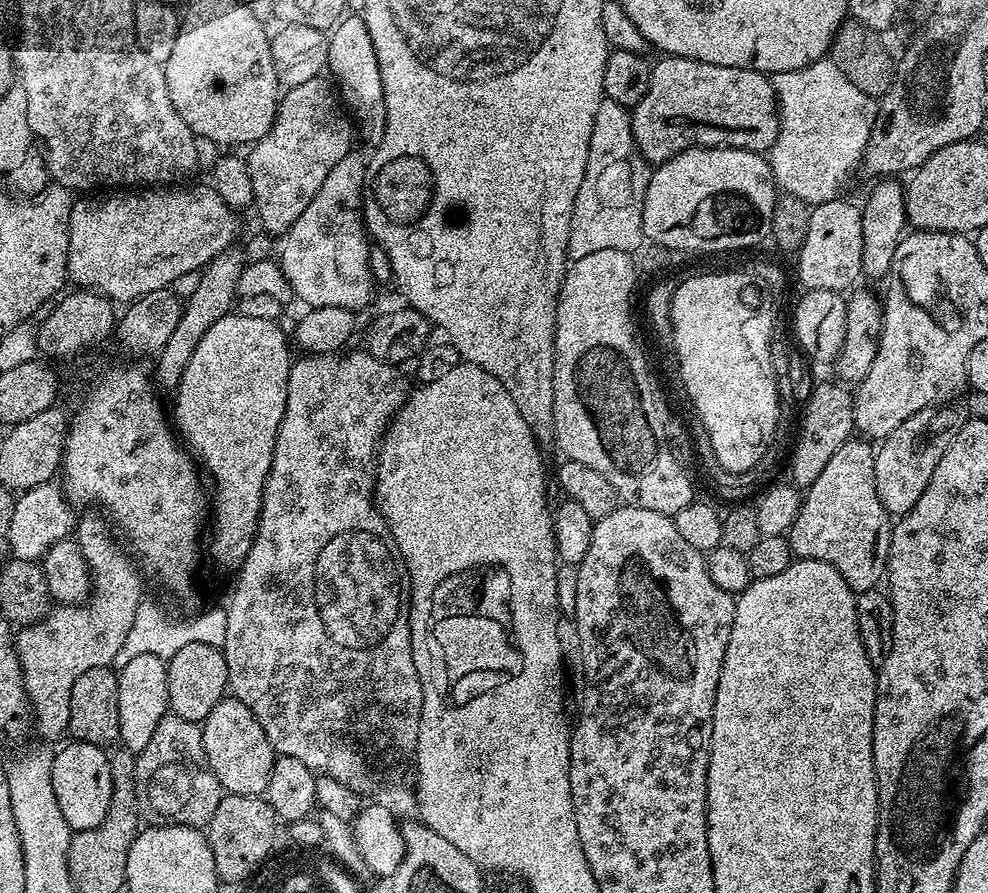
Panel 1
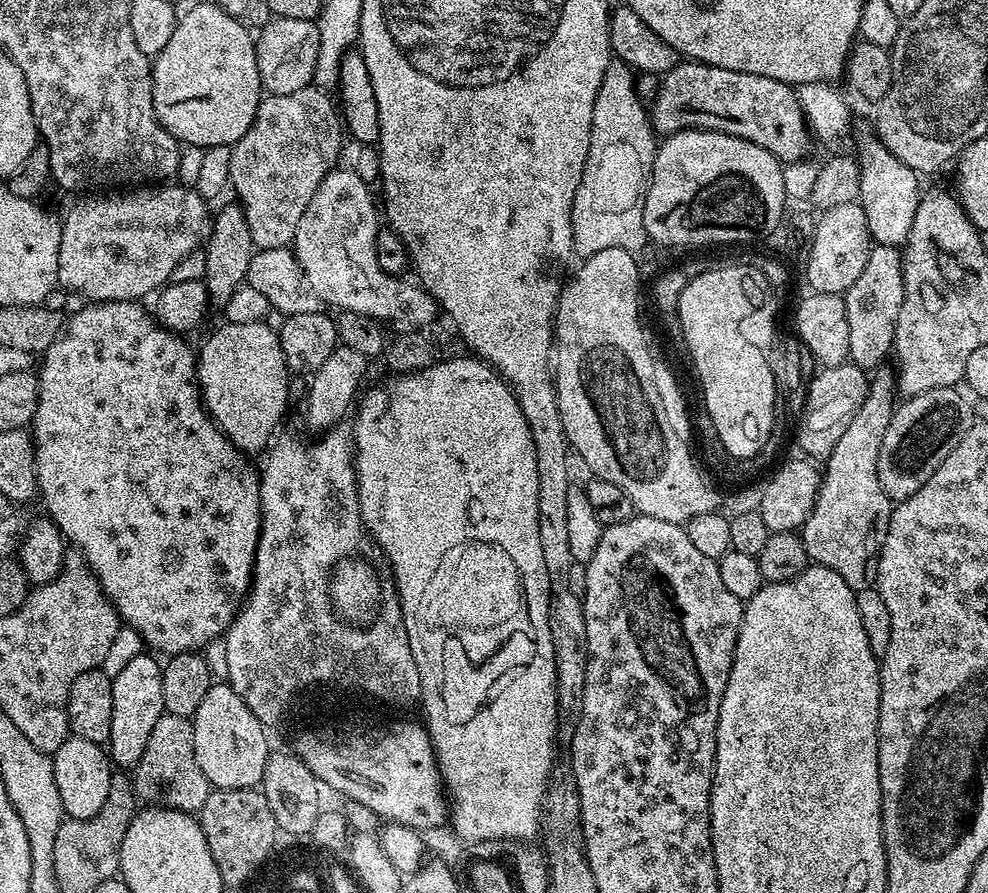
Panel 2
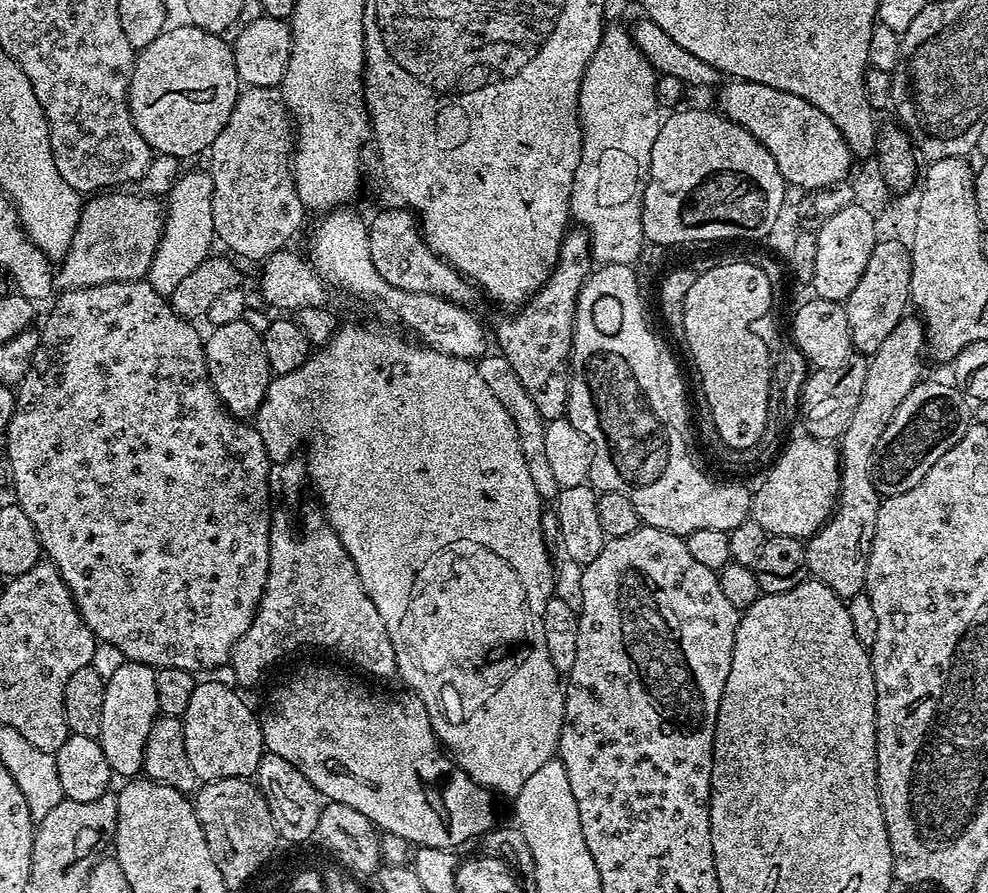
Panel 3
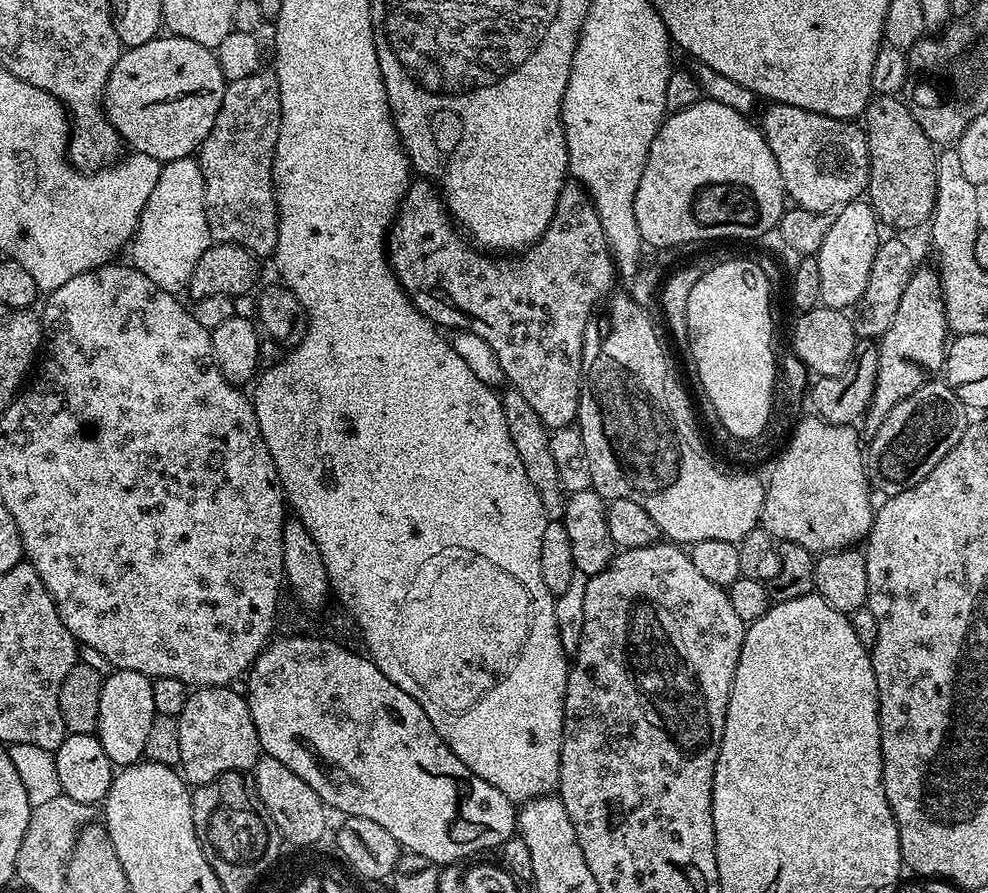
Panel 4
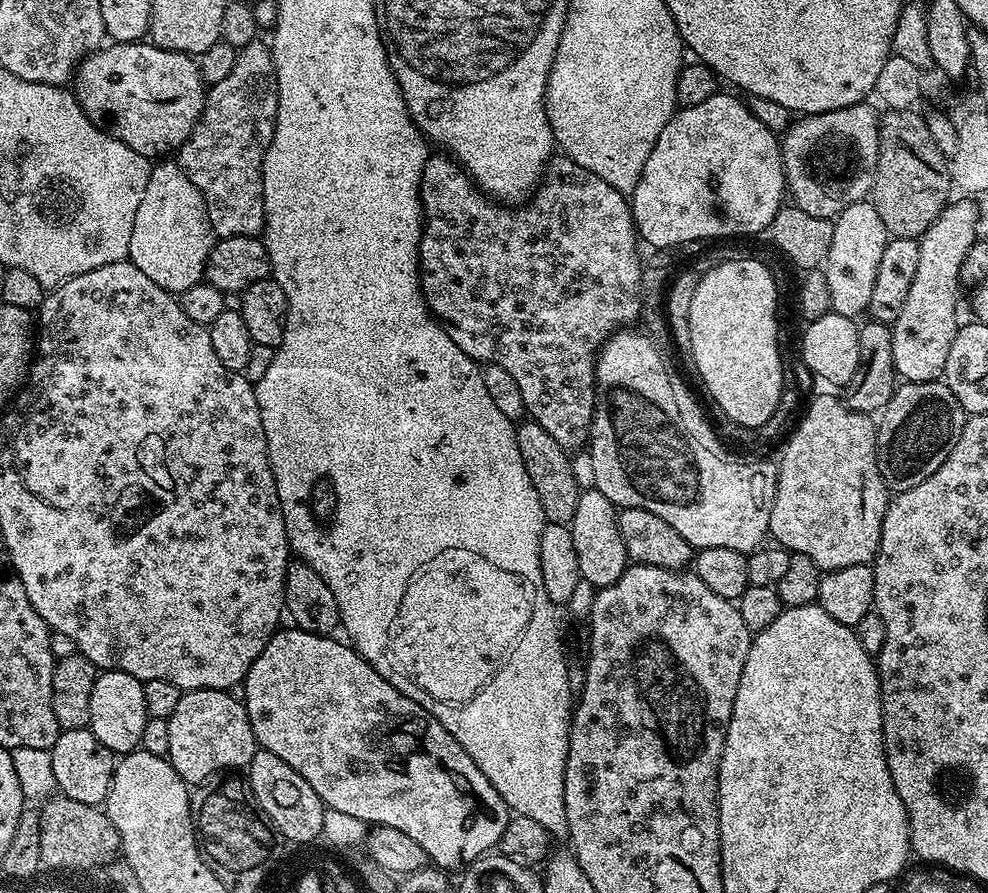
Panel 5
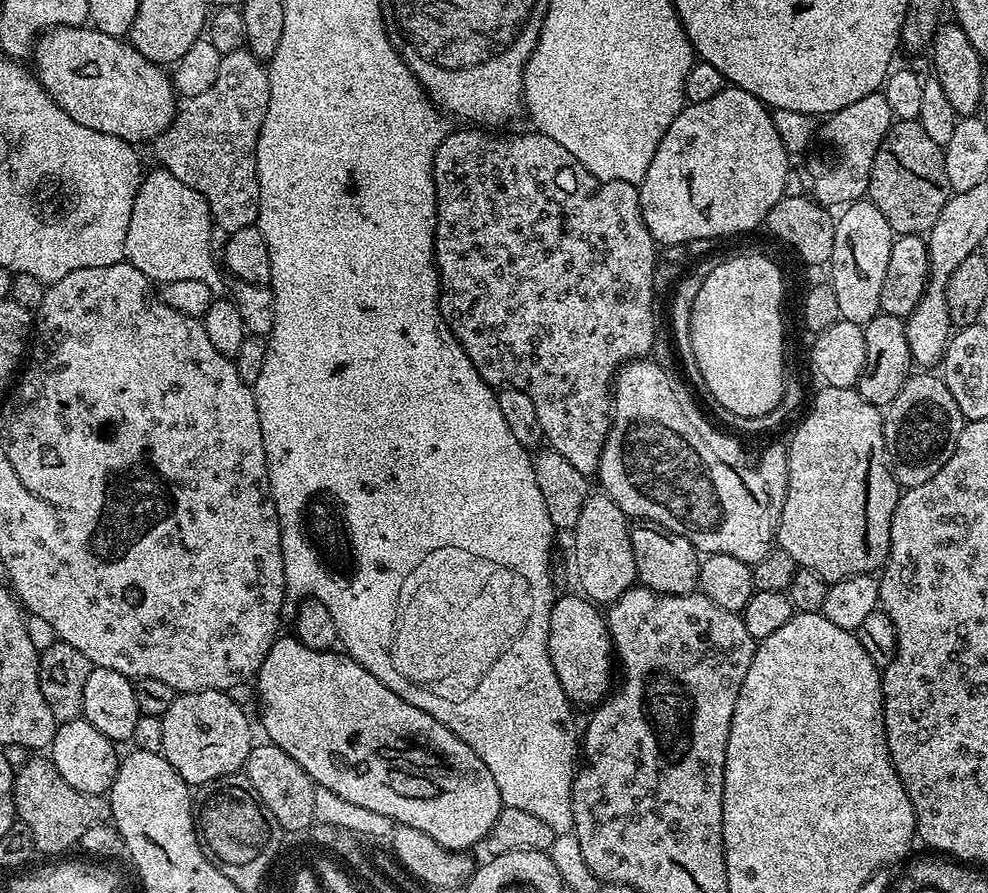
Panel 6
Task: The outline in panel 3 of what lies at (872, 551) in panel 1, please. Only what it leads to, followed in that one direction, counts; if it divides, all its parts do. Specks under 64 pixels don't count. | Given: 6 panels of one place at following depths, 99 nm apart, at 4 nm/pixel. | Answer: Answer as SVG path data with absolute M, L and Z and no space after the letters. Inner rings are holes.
M906 314L894 326L893 332L878 346L878 350L868 356L868 369L866 370L866 383L862 386L862 398L858 398L858 407L854 409L854 415L850 418L850 426L846 426L843 436L838 441L840 454L840 498L836 511L824 527L819 528L816 535L807 537L808 571L817 580L821 580L834 594L841 598L857 596L866 588L866 566L870 558L870 546L874 542L874 529L878 526L878 506L882 499L876 488L874 465L876 463L876 451L878 442L885 432L886 426L890 426L890 418L898 414L898 406L914 390L914 386L921 383L924 372L924 356L926 360L926 333L924 321L915 315Z

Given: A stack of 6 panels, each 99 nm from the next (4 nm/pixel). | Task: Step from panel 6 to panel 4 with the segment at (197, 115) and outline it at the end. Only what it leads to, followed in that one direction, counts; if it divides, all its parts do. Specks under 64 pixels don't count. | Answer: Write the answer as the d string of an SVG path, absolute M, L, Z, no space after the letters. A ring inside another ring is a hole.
M261 70L250 74L246 78L238 78L230 80L224 86L224 101L218 110L218 118L214 118L214 130L210 130L210 134L201 142L198 149L198 159L200 169L202 170L202 178L206 186L206 202L208 203L208 225L210 226L210 234L213 241L218 244L237 244L246 250L250 250L253 256L263 258L263 256L271 257L276 250L278 242L278 222L280 216L276 212L276 191L272 189L272 159L276 153L278 146L278 130L280 129L280 87L278 86L278 78L275 71Z

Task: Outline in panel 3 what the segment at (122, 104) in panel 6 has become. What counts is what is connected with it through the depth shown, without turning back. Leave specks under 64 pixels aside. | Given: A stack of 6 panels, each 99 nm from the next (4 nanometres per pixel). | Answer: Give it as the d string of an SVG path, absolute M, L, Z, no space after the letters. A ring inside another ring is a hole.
M184 22L181 28L171 28L169 27L167 30L160 32L158 38L154 38L154 42L150 42L150 46L137 51L136 66L132 69L128 82L128 109L132 115L133 126L138 130L138 134L142 134L142 138L146 138L146 142L152 147L153 153L161 156L185 158L184 156L196 156L199 152L207 153L211 149L214 138L218 138L218 134L222 134L222 126L226 126L226 122L234 110L236 100L240 97L242 91L242 85L234 64L231 43L227 39L224 41L225 37L223 35L215 32L204 32L191 22Z

